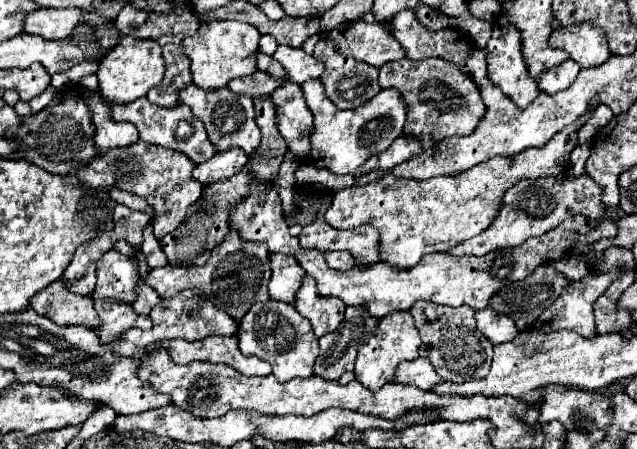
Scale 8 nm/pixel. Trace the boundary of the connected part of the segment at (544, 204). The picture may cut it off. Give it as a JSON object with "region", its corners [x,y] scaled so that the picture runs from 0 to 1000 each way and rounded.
{"region":[[[895,381],[879,385],[873,394],[848,394],[845,403],[813,403],[813,412],[801,416],[801,425],[791,430],[785,470],[769,497],[769,506],[750,519],[747,528],[728,541],[719,541],[713,555],[703,555],[703,563],[763,568],[766,559],[776,559],[782,550],[810,550],[810,546],[819,546],[826,532],[848,528],[851,519],[870,510],[876,497],[882,497],[895,479],[945,488],[951,461],[942,448],[942,430],[945,430],[945,416],[936,412],[923,390],[901,394]]]}

